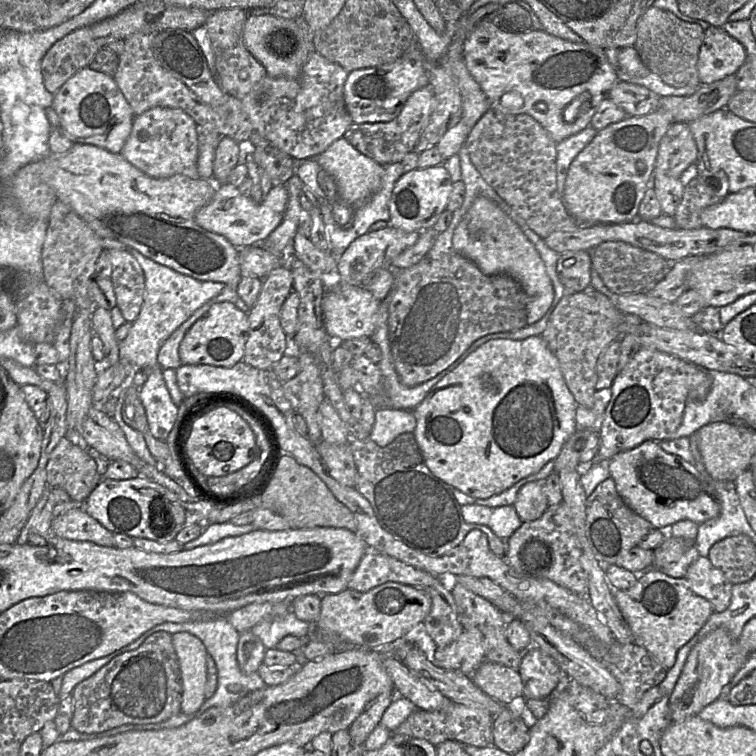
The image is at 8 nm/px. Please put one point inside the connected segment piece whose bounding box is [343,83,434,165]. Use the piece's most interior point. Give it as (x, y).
(384, 142)

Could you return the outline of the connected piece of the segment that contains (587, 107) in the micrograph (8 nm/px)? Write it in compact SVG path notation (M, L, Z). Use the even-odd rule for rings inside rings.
M482 22L478 24L474 30L468 35L465 39L463 46L463 60L466 65L466 68L473 79L479 84L482 91L486 95L489 101L489 108L498 111L503 114L509 115L518 115L518 114L527 114L531 116L536 122L538 122L549 134L549 136L553 139L553 141L557 144L564 139L575 135L588 126L590 126L591 119L595 114L597 107L599 104L608 97L609 91L612 87L619 81L617 75L607 60L607 57L604 54L604 50L599 47L591 46L587 43L573 43L555 36L552 36L546 33L543 30L531 30L529 32L509 32L505 31L498 26L496 26L492 22ZM583 96L587 97L587 101L583 103L582 112L579 113L579 116L575 119L574 122L568 123L563 119L564 110L567 106L569 106L573 100L576 98Z

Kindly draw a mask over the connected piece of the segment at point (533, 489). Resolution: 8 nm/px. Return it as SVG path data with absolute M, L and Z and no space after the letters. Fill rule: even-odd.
M541 479L529 482L518 492L513 506L523 522L540 518L548 508L545 481L546 479Z

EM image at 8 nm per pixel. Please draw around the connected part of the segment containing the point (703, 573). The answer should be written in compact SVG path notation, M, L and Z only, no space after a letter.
M700 556L692 562L684 578L694 594L711 603L714 612L723 612L729 607L733 584L708 557Z

